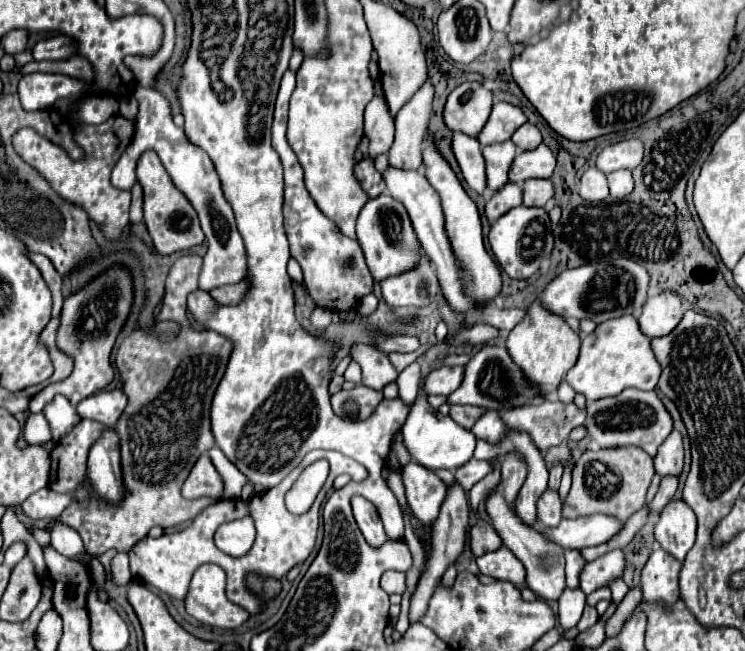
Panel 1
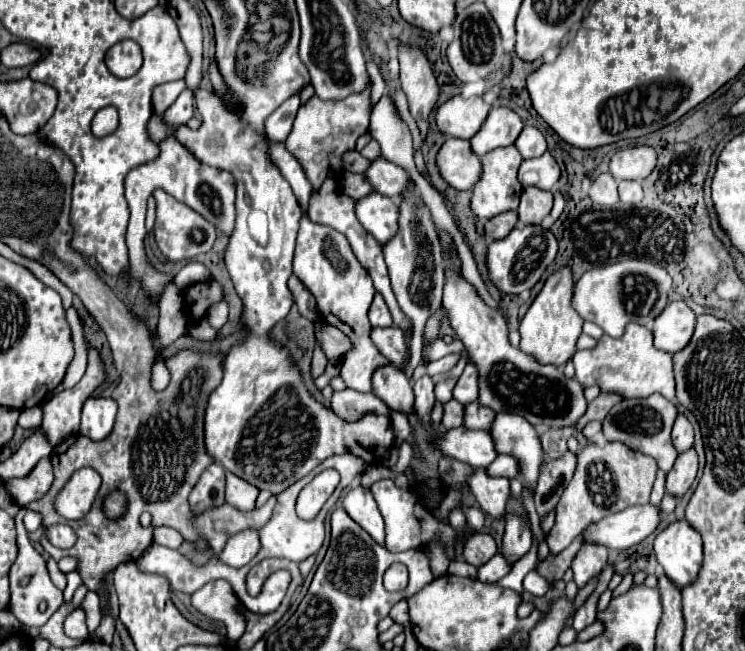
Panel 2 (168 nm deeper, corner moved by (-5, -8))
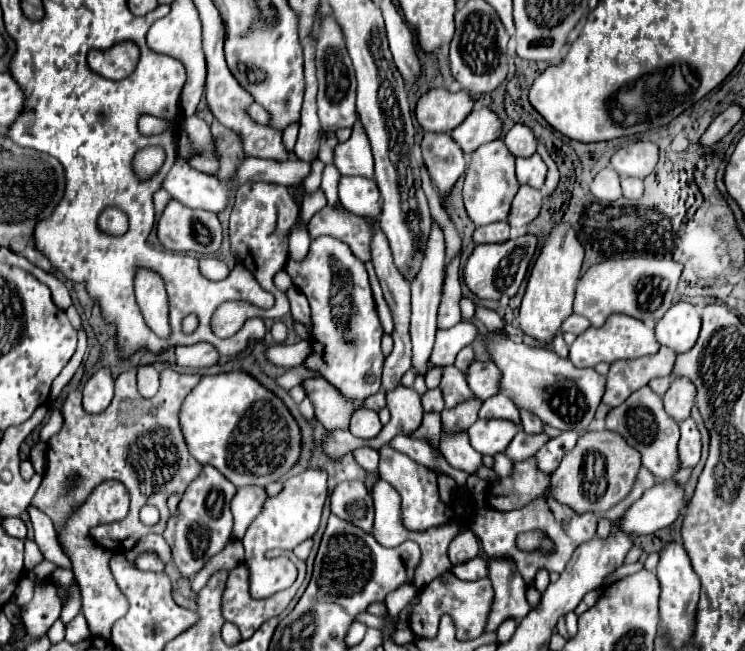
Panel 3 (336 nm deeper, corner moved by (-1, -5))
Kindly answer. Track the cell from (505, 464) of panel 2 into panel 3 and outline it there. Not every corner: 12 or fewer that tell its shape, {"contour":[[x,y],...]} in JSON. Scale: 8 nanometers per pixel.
{"contour":[[520,430],[504,454],[512,462],[532,458],[548,442],[546,434]]}

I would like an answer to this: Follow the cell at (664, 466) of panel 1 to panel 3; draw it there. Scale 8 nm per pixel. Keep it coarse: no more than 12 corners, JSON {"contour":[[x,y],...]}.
{"contour":[[676,378],[664,394],[666,412],[680,424],[690,418],[694,384]]}

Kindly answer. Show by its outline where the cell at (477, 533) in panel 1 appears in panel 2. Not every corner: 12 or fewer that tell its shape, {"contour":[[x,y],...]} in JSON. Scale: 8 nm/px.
{"contour":[[474,533],[464,541],[462,559],[484,565],[498,551],[488,533]]}

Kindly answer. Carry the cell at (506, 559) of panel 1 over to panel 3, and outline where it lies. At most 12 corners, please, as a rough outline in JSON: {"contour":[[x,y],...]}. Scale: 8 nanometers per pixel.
{"contour":[[478,556],[452,566],[452,574],[462,580],[488,576],[486,560]]}

